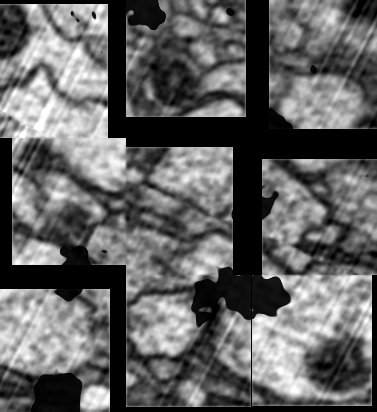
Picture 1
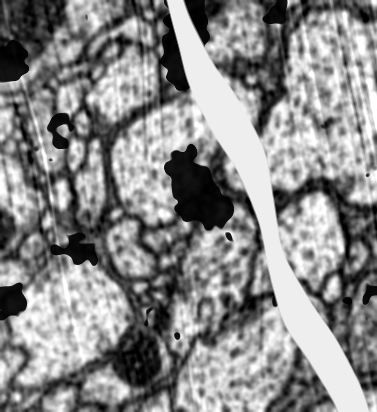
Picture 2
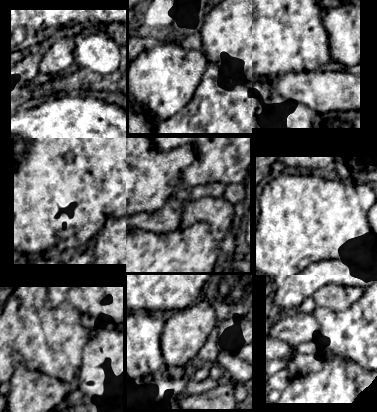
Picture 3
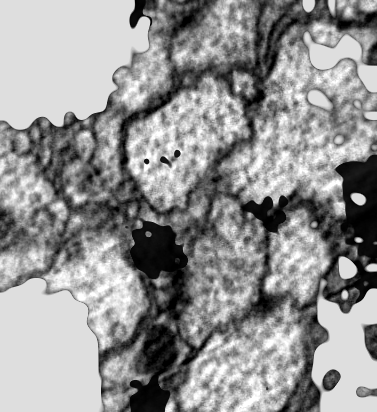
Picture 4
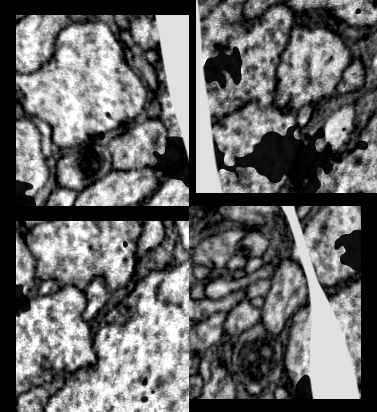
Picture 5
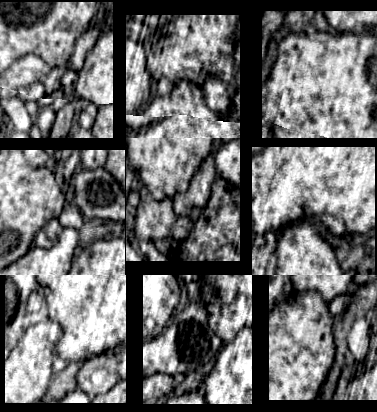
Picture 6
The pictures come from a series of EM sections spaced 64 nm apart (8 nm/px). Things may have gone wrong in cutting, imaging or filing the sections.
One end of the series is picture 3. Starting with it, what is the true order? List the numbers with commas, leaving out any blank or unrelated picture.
3, 5, 1, 6, 4, 2

